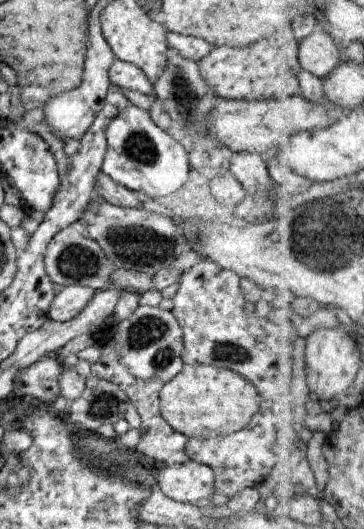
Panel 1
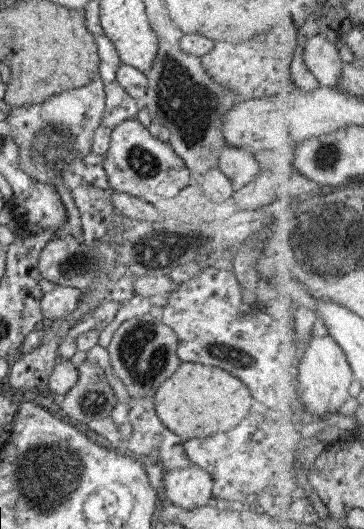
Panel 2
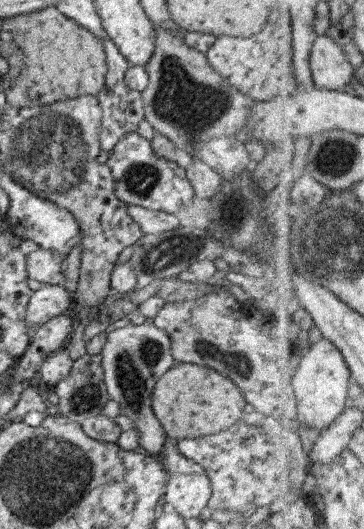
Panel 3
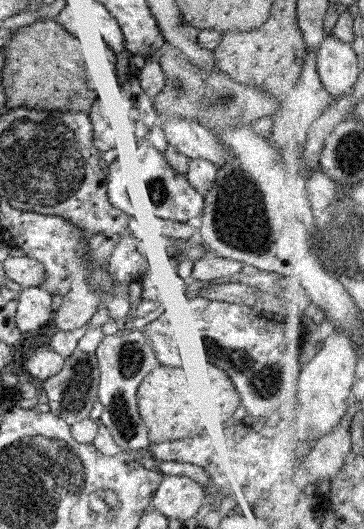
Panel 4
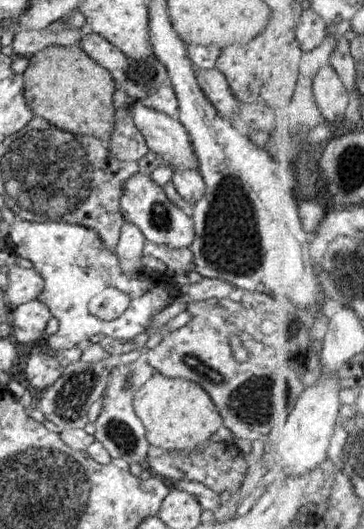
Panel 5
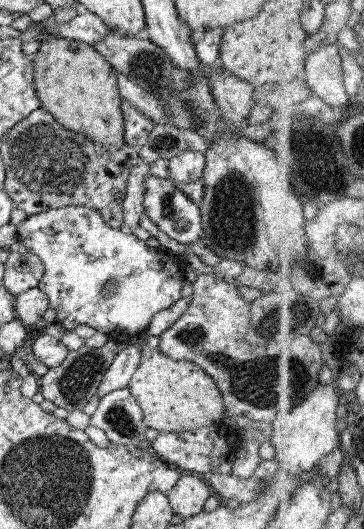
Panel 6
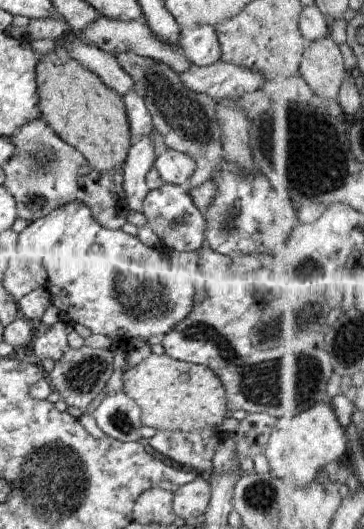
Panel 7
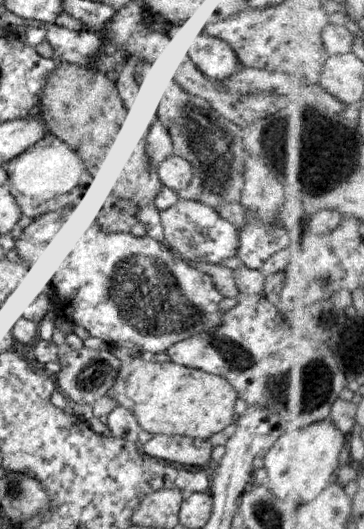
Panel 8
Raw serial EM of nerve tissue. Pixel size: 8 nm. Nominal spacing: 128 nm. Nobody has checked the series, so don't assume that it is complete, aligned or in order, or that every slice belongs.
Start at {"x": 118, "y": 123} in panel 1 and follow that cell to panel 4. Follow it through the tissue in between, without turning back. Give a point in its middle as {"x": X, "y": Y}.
{"x": 149, "y": 181}

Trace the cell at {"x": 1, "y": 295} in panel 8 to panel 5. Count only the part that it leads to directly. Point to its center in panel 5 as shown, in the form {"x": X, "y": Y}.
{"x": 24, "y": 286}

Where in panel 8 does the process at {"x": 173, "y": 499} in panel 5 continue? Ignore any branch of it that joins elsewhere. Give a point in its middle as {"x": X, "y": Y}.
{"x": 196, "y": 510}

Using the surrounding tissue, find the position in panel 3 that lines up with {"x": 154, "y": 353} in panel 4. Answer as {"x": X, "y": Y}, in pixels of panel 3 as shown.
{"x": 163, "y": 350}

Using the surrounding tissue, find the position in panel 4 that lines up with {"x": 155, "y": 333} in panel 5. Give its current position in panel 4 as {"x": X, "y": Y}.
{"x": 151, "y": 320}

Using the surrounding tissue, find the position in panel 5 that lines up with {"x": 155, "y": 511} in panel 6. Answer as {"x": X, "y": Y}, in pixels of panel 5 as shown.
{"x": 149, "y": 527}

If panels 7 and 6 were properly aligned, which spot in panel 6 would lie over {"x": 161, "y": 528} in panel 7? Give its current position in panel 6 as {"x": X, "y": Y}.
{"x": 157, "y": 528}

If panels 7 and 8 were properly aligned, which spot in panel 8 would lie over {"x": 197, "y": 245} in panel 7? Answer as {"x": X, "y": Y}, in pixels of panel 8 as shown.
{"x": 213, "y": 253}

